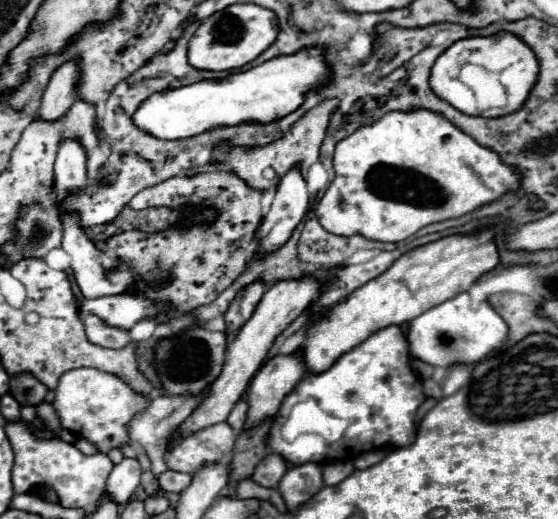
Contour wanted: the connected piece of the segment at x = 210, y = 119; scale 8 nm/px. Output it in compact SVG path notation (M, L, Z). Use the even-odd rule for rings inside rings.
M319 47L301 49L295 55L275 57L243 73L231 73L225 79L205 79L187 87L163 89L151 93L133 113L133 123L157 139L187 139L209 129L239 123L271 123L295 111L309 89L329 81L329 69Z

